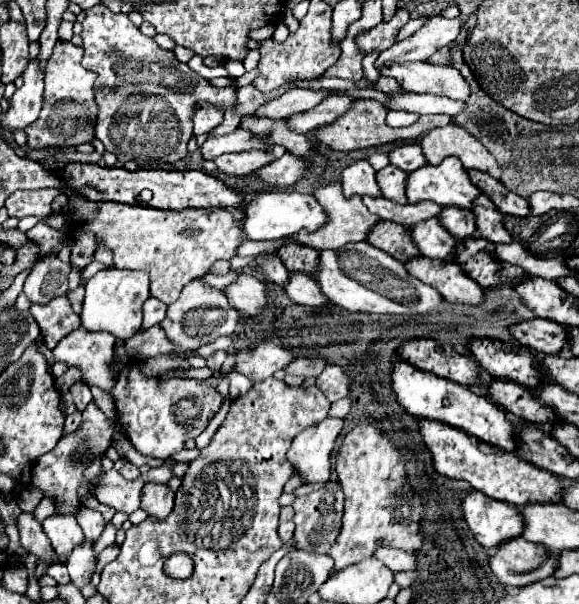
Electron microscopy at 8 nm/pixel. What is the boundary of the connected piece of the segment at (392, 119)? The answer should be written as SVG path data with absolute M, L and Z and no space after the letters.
M388 111L388 115L386 115L386 125L388 125L388 127L406 127L406 125L412 125L416 119L418 119L416 113Z

